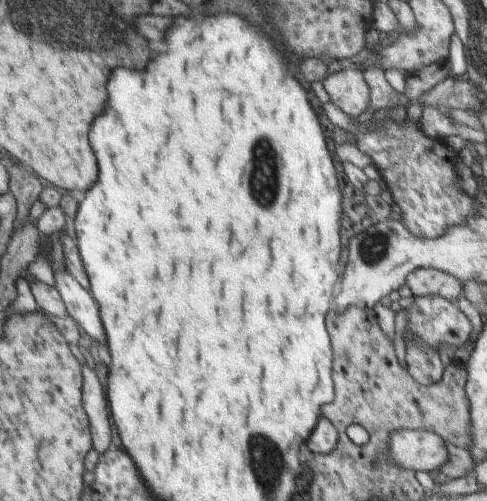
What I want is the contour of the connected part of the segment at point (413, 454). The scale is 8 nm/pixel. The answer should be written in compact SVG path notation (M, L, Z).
M402 429L389 435L388 457L394 465L412 471L426 471L437 475L440 466L446 463L446 442L435 433L422 429Z

